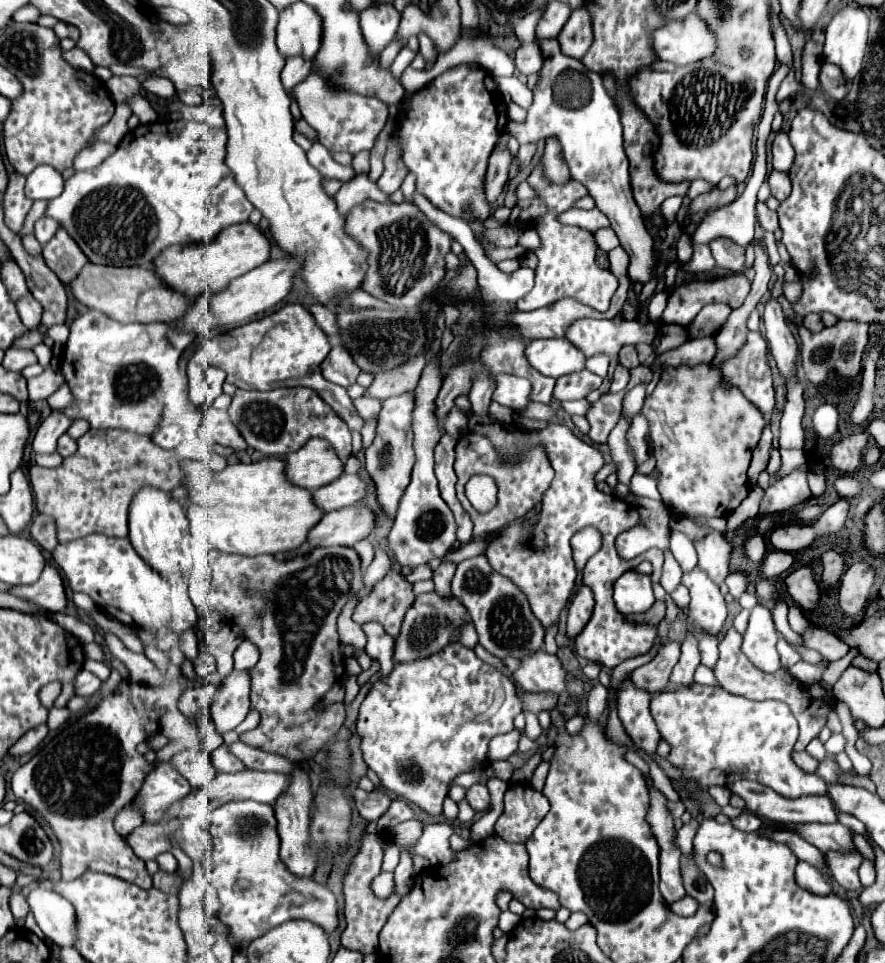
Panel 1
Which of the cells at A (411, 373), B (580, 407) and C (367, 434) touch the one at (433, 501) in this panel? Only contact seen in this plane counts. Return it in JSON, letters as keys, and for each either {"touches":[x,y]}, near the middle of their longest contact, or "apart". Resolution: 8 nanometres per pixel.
{"A":{"touches":[420,375]},"B":"apart","C":"apart"}

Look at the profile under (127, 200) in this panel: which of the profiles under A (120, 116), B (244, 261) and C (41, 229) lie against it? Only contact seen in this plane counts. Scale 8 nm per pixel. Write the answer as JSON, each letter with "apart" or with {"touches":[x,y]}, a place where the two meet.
{"A":{"touches":[122,138]},"B":{"touches":[197,242]},"C":{"touches":[53,220]}}

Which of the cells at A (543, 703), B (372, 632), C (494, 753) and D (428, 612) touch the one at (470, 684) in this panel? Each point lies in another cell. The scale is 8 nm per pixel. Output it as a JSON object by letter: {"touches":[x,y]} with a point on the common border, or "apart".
{"A":{"touches":[519,699]},"B":{"touches":[390,672]},"C":{"touches":[491,739]},"D":{"touches":[430,656]}}

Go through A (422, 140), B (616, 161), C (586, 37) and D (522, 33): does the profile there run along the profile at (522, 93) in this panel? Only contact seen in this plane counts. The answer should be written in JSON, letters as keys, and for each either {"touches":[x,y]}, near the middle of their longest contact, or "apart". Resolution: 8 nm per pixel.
{"A":{"touches":[497,84]},"B":{"touches":[533,98]},"C":"apart","D":"apart"}

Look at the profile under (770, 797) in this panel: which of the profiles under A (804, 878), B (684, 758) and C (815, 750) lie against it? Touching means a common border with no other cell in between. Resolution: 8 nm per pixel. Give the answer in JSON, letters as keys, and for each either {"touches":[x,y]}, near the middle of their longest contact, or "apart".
{"A":"apart","B":{"touches":[774,789]},"C":"apart"}

